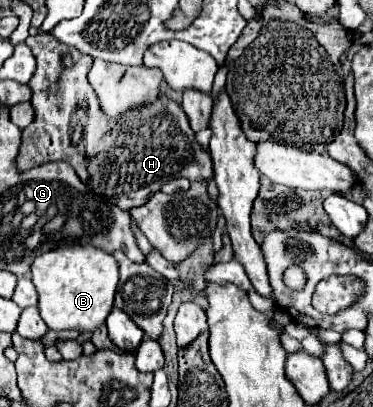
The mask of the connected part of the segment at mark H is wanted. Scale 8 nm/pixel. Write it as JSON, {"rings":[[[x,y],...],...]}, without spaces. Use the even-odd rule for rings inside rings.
{"rings":[[[45,32],[29,36],[25,43],[31,47],[31,51],[37,59],[37,71],[31,77],[31,81],[27,83],[29,89],[33,91],[31,103],[35,107],[35,121],[23,131],[23,139],[21,139],[21,153],[17,157],[17,165],[23,171],[37,167],[41,163],[47,163],[47,161],[67,161],[75,169],[79,179],[93,193],[107,197],[107,199],[111,197],[113,203],[123,211],[145,205],[145,201],[149,201],[149,197],[153,197],[153,193],[157,193],[165,183],[169,183],[177,177],[185,177],[189,181],[207,181],[207,183],[213,179],[211,157],[197,143],[195,133],[189,127],[189,121],[187,121],[183,109],[173,99],[159,95],[153,103],[135,105],[135,109],[131,109],[129,113],[125,113],[117,119],[109,119],[101,113],[97,93],[93,93],[93,89],[87,81],[87,73],[93,63],[93,59],[89,55],[85,55],[73,47],[61,45],[54,36]],[[65,54],[73,55],[73,61],[75,61],[75,67],[71,67],[67,71],[61,65],[61,55]]]}

